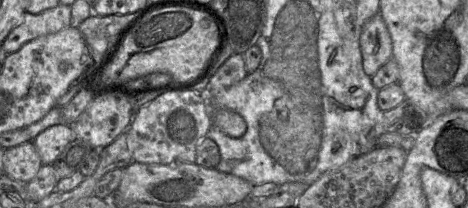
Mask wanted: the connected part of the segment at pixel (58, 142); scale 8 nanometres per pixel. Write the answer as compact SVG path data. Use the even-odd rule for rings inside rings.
M61 123L45 129L32 142L43 165L47 165L54 163L73 138L72 126L67 123Z

